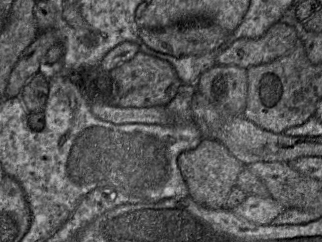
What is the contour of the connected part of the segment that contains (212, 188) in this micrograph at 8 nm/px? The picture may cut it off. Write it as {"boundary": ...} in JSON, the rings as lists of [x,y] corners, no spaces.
{"boundary":[[[204,138],[197,148],[181,153],[178,165],[187,183],[189,196],[197,203],[213,209],[225,207],[225,201],[245,166],[225,145],[210,138]]]}

